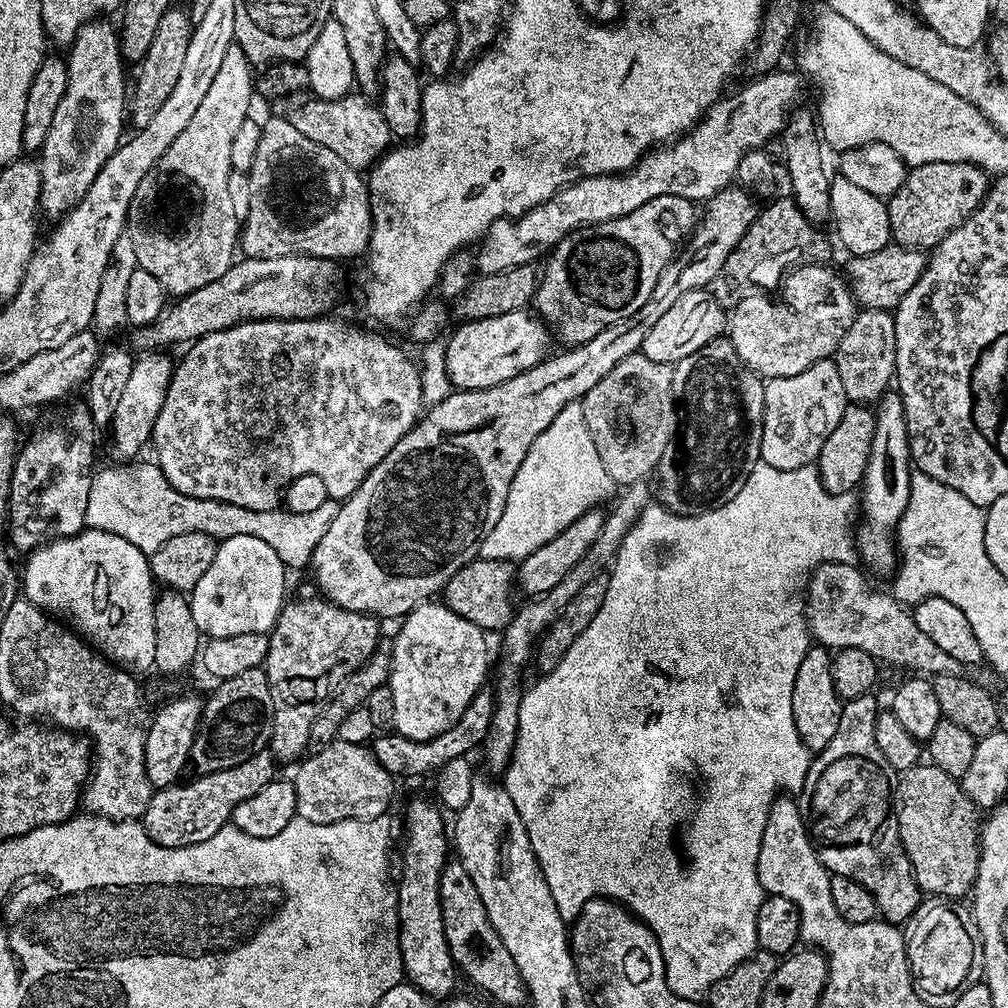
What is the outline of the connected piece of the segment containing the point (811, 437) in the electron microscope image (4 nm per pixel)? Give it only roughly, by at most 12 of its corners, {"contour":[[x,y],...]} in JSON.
{"contour":[[832,358],[768,380],[758,456],[807,468],[846,407]]}

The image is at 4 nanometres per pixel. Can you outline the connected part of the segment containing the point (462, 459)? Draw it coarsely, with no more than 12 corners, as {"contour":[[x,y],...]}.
{"contour":[[703,205],[638,314],[453,390],[337,507],[310,569],[403,618],[498,526],[534,438],[756,221]]}

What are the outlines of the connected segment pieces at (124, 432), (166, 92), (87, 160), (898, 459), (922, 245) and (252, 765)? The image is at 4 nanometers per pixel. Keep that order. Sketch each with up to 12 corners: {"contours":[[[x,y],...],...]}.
{"contours":[[[141,355],[110,425],[128,462],[152,439],[173,361]],[[162,14],[139,61],[130,124],[144,128],[170,98],[190,46],[193,17]],[[83,24],[38,150],[40,208],[63,217],[126,128],[117,29]],[[899,395],[875,405],[858,556],[893,571],[914,465]],[[913,165],[889,197],[891,241],[930,250],[979,206],[987,173]],[[271,751],[228,772],[153,791],[142,817],[158,846],[229,827],[277,775]]]}

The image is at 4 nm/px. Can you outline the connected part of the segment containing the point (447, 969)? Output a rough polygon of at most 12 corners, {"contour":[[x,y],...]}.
{"contour":[[404,812],[395,885],[407,983],[448,998],[458,977],[440,879],[450,860],[445,813]]}

